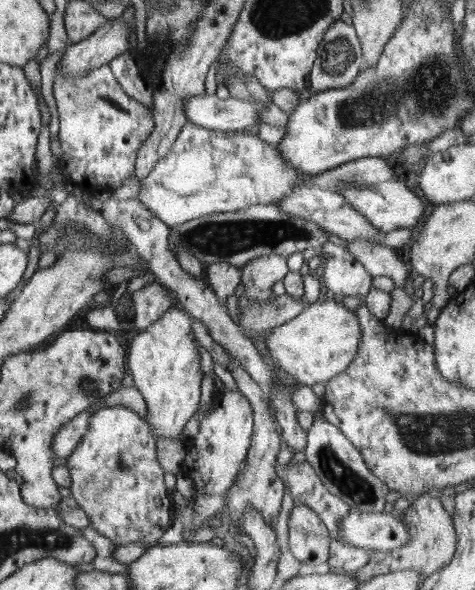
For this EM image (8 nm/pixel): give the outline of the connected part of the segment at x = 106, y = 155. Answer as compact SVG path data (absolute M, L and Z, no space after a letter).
M102 65L99 69L79 77L67 77L63 73L58 73L53 88L54 99L58 106L56 111L60 115L58 140L62 148L62 157L59 165L63 176L85 194L94 196L120 188L126 178L135 176L135 165L139 159L140 148L155 128L153 111L123 91L122 86L111 73L109 65Z

